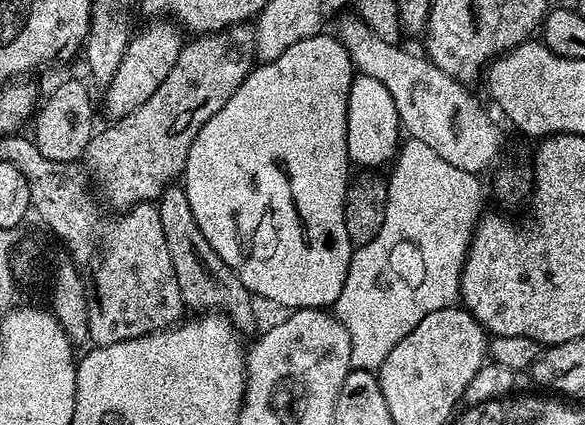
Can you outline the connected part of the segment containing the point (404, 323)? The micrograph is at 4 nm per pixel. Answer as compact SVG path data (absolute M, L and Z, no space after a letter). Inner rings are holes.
M405 141L391 163L391 170L392 175L386 178L388 199L382 224L365 246L353 249L346 284L334 307L334 317L350 334L352 365L357 370L379 371L394 344L398 344L402 336L410 336L410 332L414 332L430 312L457 305L460 273L468 255L468 245L485 209L484 194L480 191L481 179L454 168L454 164L446 164L446 160L442 160L434 148L426 148L426 144Z

